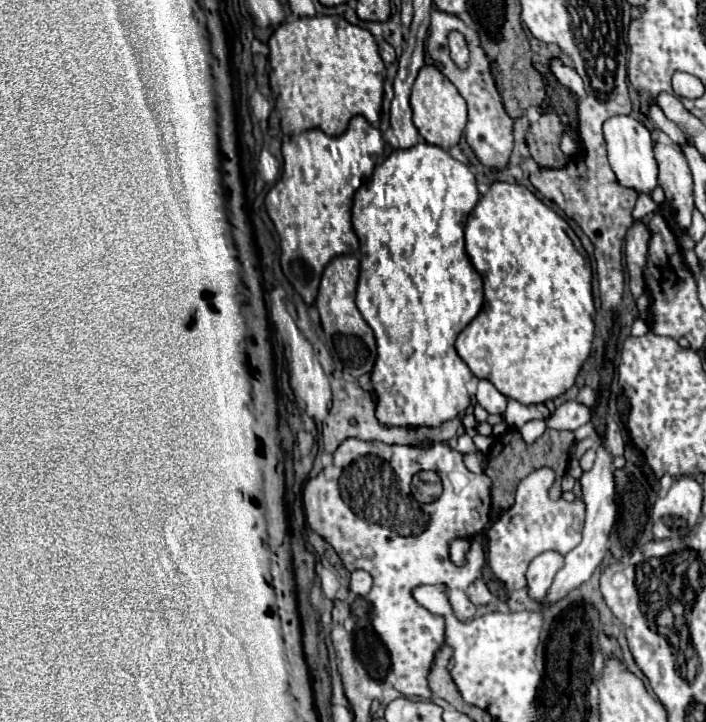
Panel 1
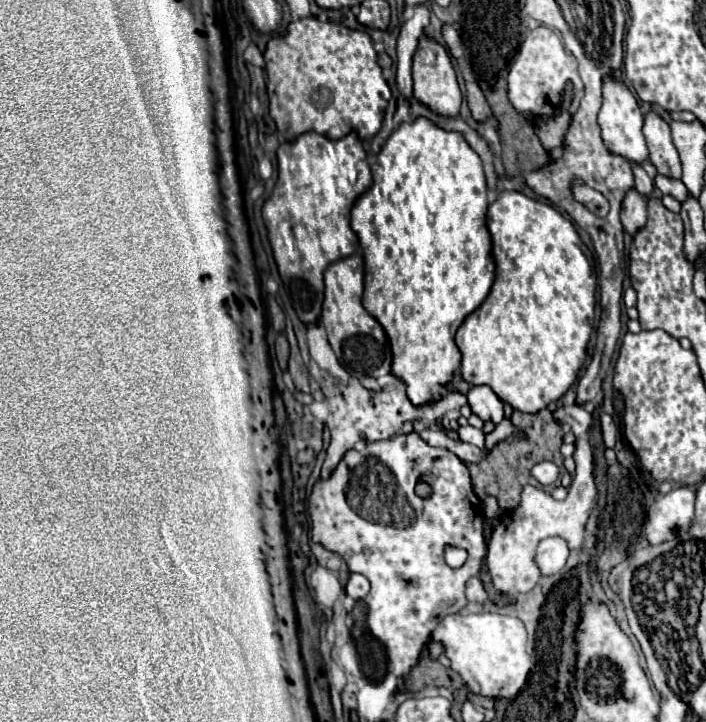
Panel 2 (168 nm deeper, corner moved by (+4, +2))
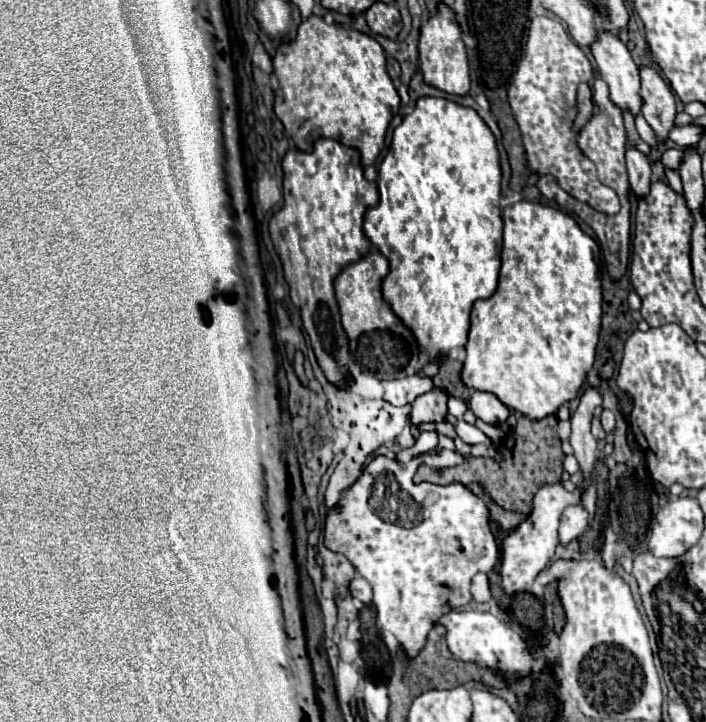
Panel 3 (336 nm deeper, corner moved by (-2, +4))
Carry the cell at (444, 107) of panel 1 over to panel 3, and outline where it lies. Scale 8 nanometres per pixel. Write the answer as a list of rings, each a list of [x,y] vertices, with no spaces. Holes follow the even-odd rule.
[[[440,5],[438,13],[420,29],[418,53],[420,53],[420,71],[424,75],[424,83],[428,83],[444,93],[450,93],[450,95],[466,95],[468,93],[470,75],[468,75],[466,49],[462,43],[460,29],[454,23],[454,13],[446,5]]]

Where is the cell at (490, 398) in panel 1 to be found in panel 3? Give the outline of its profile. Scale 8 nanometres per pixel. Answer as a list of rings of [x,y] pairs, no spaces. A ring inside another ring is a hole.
[[[474,391],[474,395],[470,397],[470,409],[478,419],[490,425],[504,423],[510,415],[510,409],[494,393],[488,391]]]

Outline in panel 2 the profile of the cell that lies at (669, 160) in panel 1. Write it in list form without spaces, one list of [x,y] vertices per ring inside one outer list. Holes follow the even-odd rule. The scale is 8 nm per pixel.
[[[648,111],[644,115],[642,133],[644,133],[648,149],[650,149],[650,161],[656,165],[658,173],[662,173],[666,177],[680,179],[682,165],[680,165],[678,151],[672,143],[672,137],[670,137],[668,123],[656,111]]]

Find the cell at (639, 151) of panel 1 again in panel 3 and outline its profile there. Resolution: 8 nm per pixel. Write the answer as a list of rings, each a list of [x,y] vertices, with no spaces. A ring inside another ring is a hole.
[[[602,33],[592,47],[592,55],[596,65],[600,65],[602,79],[610,87],[610,101],[622,113],[630,111],[634,117],[640,115],[640,75],[626,45],[618,37]]]

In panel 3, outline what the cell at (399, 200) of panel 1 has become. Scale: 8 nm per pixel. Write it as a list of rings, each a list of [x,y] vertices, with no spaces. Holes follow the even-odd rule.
[[[422,97],[418,99],[414,111],[404,117],[404,121],[396,127],[392,145],[384,161],[380,163],[378,169],[378,189],[380,189],[380,199],[376,207],[368,207],[364,213],[364,233],[372,241],[374,247],[380,249],[380,253],[388,259],[390,263],[390,273],[382,281],[382,295],[384,301],[392,307],[394,315],[402,319],[402,323],[412,331],[412,335],[418,341],[418,349],[428,355],[430,361],[444,359],[452,349],[464,347],[466,337],[468,337],[468,325],[470,325],[470,309],[476,299],[486,299],[492,297],[498,285],[498,273],[500,273],[500,251],[502,251],[502,217],[500,217],[500,161],[498,161],[498,149],[492,131],[488,125],[478,117],[478,113],[470,107],[456,105],[448,99],[434,99],[434,97]]]

